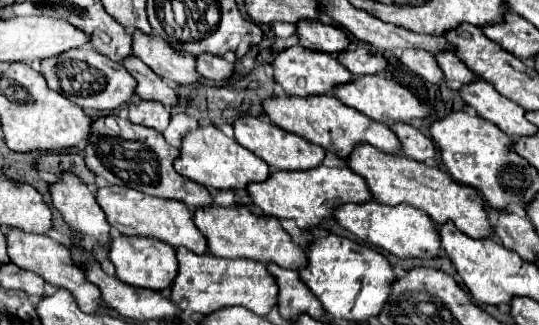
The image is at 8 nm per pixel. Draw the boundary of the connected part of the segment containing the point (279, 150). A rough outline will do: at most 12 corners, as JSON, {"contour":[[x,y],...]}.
{"contour":[[254,116],[234,122],[240,146],[276,170],[320,166],[326,150]]}

